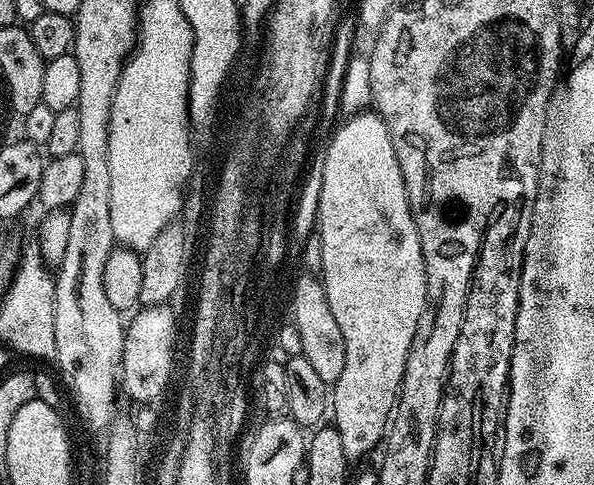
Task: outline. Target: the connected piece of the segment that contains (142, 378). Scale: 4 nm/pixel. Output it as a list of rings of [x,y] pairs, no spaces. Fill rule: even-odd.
[[[150,304],[132,313],[123,342],[123,358],[119,384],[133,400],[141,404],[160,401],[165,387],[175,376],[173,370],[173,343],[177,340],[177,316],[169,304]]]

